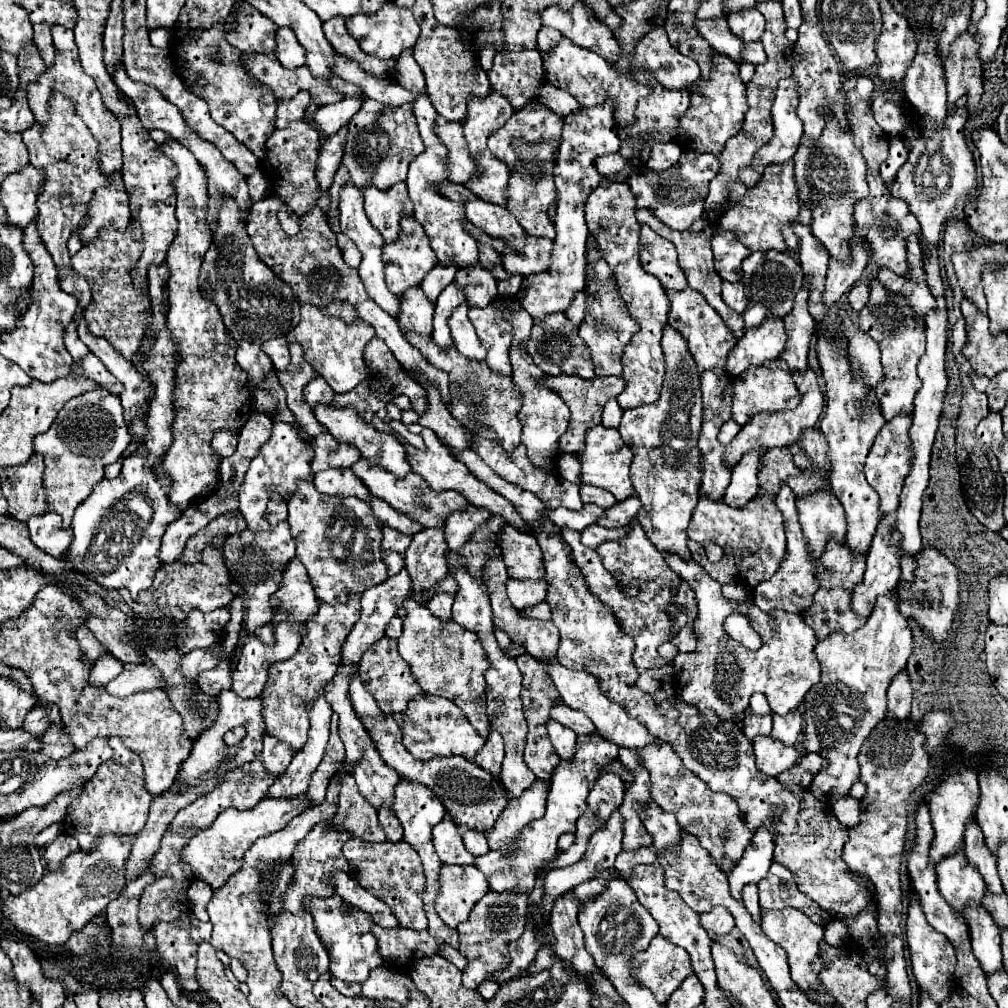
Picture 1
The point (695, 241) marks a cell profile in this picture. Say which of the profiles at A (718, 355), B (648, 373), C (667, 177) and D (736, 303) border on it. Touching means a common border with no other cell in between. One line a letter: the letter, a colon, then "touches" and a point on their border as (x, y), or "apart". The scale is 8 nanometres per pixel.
A: touches (714, 309)
B: touches (636, 217)
C: touches (665, 223)
D: touches (726, 302)

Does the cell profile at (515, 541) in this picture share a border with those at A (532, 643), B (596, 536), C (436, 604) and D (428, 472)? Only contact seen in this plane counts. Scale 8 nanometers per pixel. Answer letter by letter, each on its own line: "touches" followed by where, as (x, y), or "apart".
A: touches (505, 566)
B: apart
C: apart
D: touches (516, 528)

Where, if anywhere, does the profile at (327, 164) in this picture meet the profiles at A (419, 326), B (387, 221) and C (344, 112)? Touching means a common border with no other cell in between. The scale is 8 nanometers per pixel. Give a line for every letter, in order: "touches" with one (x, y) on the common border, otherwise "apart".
A: apart
B: apart
C: touches (335, 133)

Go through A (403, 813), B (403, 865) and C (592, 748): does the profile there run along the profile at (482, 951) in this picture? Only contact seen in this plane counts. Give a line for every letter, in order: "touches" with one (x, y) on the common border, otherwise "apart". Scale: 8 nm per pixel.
A: touches (458, 938)
B: apart
C: touches (509, 890)

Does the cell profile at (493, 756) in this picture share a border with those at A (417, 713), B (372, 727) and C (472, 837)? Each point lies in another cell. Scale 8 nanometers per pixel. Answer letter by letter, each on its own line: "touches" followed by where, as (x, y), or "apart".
A: touches (478, 750)
B: touches (484, 769)
C: apart

